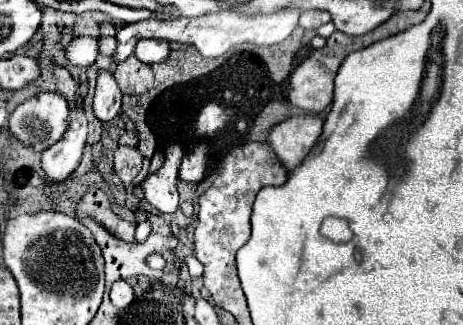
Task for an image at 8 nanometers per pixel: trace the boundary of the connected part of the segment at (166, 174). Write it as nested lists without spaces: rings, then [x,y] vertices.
[[[177,143],[169,145],[165,165],[141,183],[145,199],[161,213],[175,213],[177,211],[177,205],[179,205],[177,171],[179,171],[181,159],[183,159],[183,147]]]

